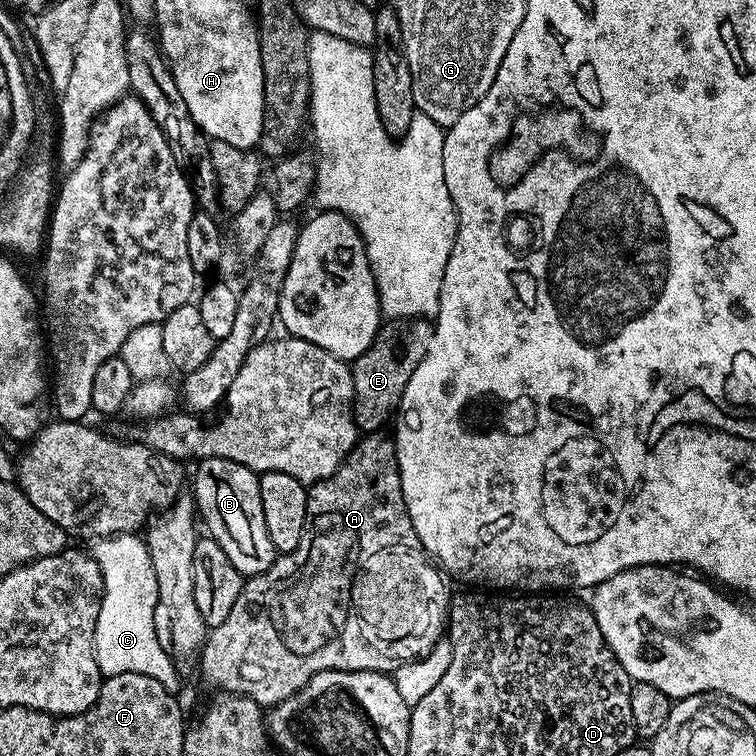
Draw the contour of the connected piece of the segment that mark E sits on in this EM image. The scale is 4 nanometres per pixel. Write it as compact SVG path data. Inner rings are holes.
M423 316L388 320L381 323L369 348L357 360L351 361L354 382L352 413L361 433L379 432L391 416L393 419L406 390L406 382L410 382L410 374L418 370L418 362L422 362L430 350L433 327L433 321Z

